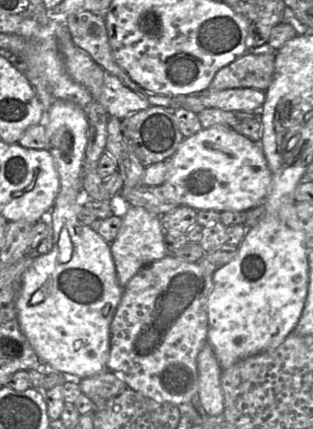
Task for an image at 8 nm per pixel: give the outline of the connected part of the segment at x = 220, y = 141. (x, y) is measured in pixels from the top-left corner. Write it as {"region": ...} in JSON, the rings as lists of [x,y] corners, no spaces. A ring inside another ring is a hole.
{"region":[[[208,128],[184,138],[176,152],[167,160],[168,172],[165,183],[169,184],[178,197],[180,206],[196,211],[248,211],[262,204],[271,187],[272,174],[262,150],[262,141],[253,142],[233,130]]]}

